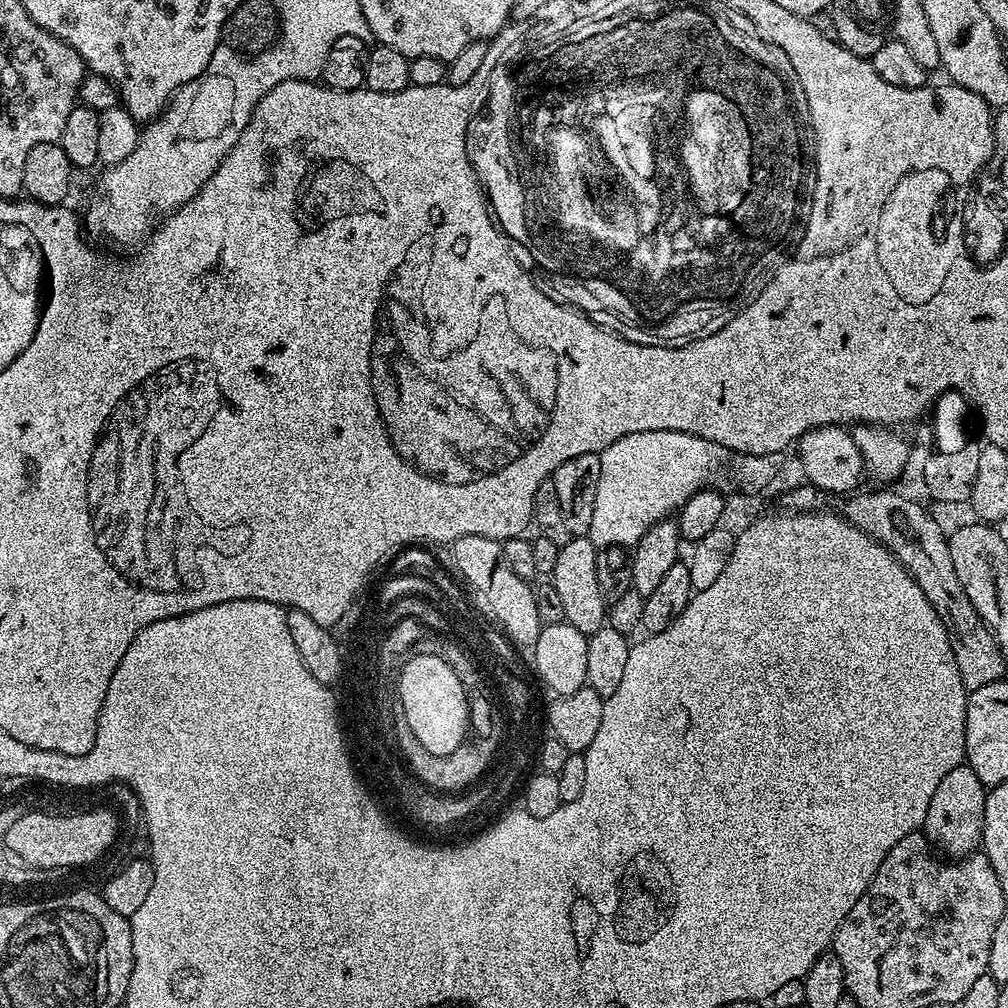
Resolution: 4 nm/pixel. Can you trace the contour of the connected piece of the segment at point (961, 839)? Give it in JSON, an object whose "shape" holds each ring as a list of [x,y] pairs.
{"shape":[[[967,762],[947,772],[942,782],[938,782],[934,798],[930,798],[930,810],[926,810],[922,825],[922,831],[933,849],[953,861],[973,855],[981,847],[984,838],[987,797],[986,785],[980,781],[978,774],[974,774],[974,770],[970,770]]]}

